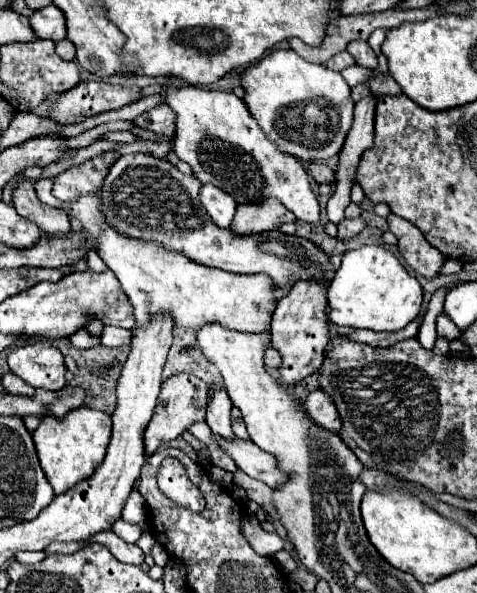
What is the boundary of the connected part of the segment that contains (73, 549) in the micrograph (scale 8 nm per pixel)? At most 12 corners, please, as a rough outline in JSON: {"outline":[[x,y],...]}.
{"outline":[[51,543],[45,553],[77,553],[85,543]]}

